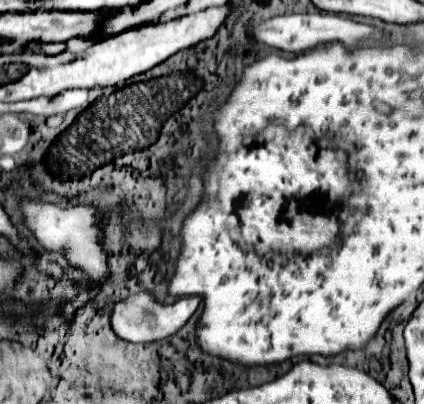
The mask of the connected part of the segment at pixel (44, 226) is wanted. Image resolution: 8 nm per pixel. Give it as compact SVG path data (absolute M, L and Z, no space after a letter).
M22 202L24 222L36 234L46 250L64 250L66 258L78 266L82 272L88 272L92 280L106 276L106 254L98 244L98 230L94 210L90 206L72 206L58 208L44 202Z

